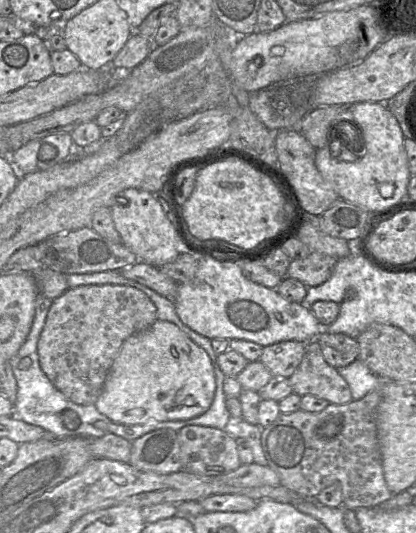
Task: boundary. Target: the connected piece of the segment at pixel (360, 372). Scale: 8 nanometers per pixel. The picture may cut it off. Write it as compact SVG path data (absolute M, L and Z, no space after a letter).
M360 359L354 360L352 363L345 367L341 367L337 369L340 375L345 379L348 383L352 399L359 400L362 399L365 395L371 392L374 388L381 385L384 381L391 380L382 380L379 376L374 374Z

